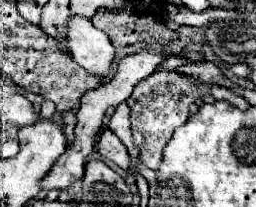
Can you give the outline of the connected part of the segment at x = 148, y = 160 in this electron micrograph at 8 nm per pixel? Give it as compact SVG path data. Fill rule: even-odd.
M176 71L152 73L148 79L144 79L140 85L136 85L136 89L132 91L132 95L128 97L126 103L130 107L134 145L138 147L138 151L140 151L138 157L142 159L144 165L148 165L150 169L156 169L160 165L162 151L164 151L166 143L170 141L172 133L176 131L176 127L184 125L186 119L190 117L190 111L188 111L190 103L204 97L210 87L212 85L196 81L186 75L180 75ZM198 87L200 87L200 91L198 91Z

